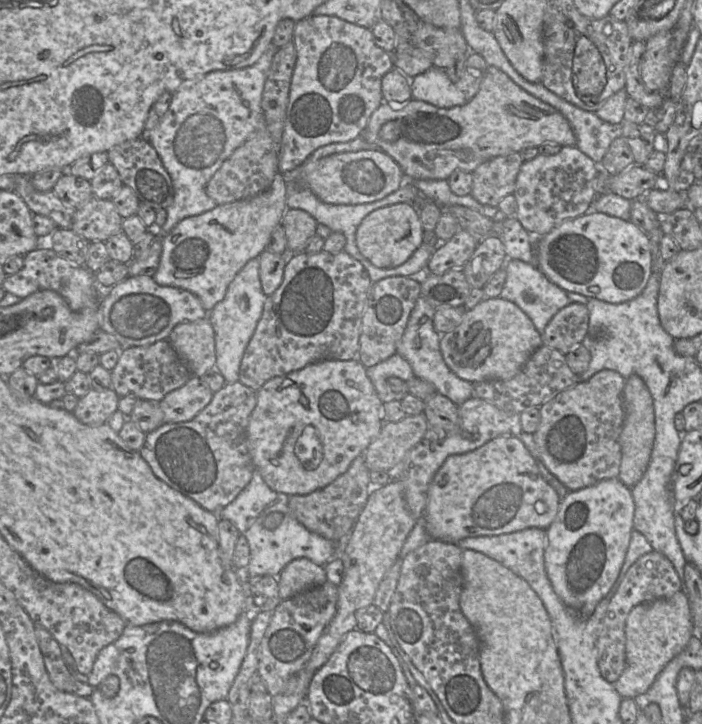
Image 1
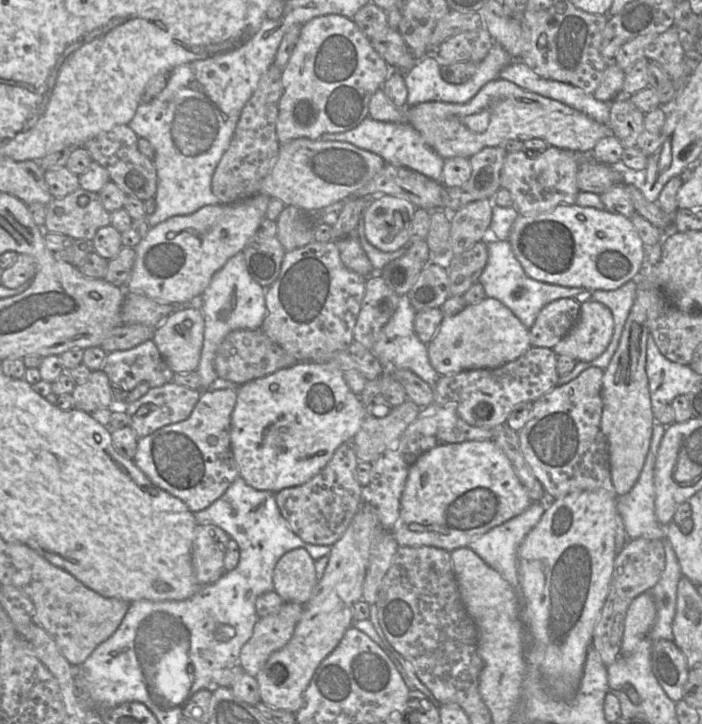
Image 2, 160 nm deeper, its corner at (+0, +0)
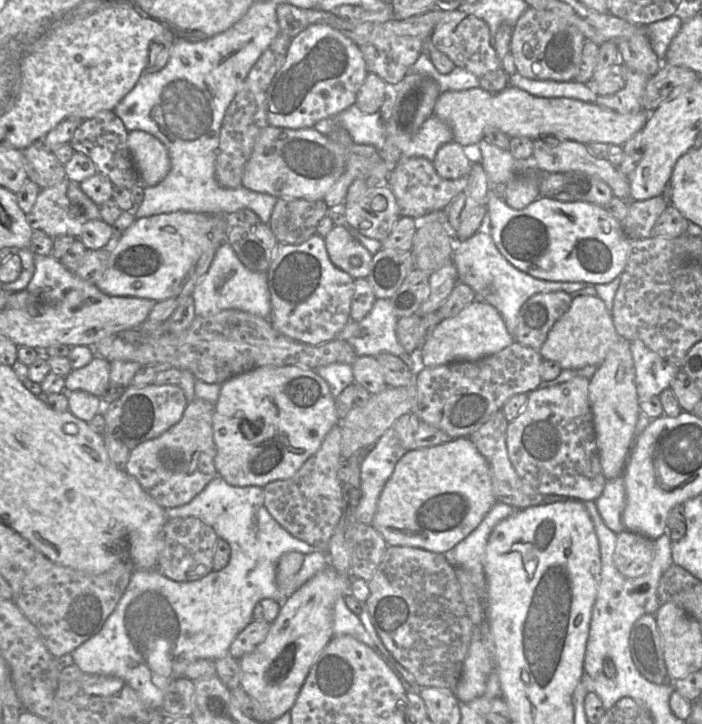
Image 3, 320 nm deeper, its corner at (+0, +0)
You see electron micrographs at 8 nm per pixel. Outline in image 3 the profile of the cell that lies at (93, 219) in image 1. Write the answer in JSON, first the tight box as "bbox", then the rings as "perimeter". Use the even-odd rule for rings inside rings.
{"bbox":[26,179,86,239],"perimeter":[[[66,179],[53,187],[40,189],[33,208],[26,214],[33,230],[40,230],[52,238],[66,235],[79,239],[86,219],[67,196],[69,181]]]}

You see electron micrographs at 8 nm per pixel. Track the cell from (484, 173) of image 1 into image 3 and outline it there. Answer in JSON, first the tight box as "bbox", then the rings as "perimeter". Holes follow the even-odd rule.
{"bbox":[385,157,467,221],"perimeter":[[[401,157],[386,178],[385,185],[396,198],[400,215],[418,221],[428,214],[447,209],[450,203],[465,189],[467,176],[449,180],[438,175],[431,161],[423,157]]]}

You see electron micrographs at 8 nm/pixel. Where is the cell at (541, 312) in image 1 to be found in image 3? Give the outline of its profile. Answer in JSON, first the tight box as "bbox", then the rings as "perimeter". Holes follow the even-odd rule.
{"bbox":[452,232,596,337],"perimeter":[[[476,232],[463,241],[456,241],[452,260],[459,282],[476,292],[476,301],[483,300],[495,307],[503,318],[508,332],[515,337],[518,314],[524,302],[537,293],[564,291],[569,294],[596,284],[585,282],[558,282],[534,278],[511,265],[497,249],[489,233]]]}

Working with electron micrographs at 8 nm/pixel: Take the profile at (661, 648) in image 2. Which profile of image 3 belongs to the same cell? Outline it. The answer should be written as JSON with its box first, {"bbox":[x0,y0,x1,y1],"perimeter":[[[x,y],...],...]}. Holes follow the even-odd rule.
{"bbox":[629,614,673,685],"perimeter":[[[645,614],[634,623],[629,647],[632,660],[645,679],[660,685],[673,684],[666,669],[655,615]]]}

